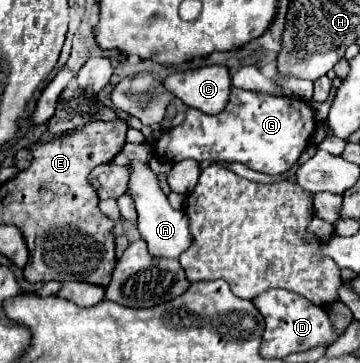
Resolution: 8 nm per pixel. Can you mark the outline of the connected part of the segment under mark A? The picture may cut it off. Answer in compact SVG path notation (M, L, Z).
M129 162L127 164L131 176L129 176L129 190L127 194L131 194L137 214L139 214L139 232L141 238L147 242L151 256L157 258L179 258L189 246L191 246L191 234L189 234L189 224L187 224L187 216L181 210L175 210L167 196L163 194L157 174L151 172L147 162Z

